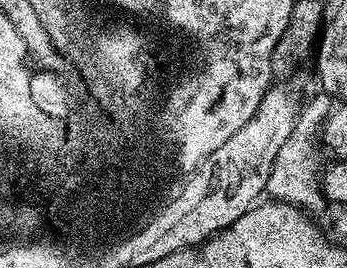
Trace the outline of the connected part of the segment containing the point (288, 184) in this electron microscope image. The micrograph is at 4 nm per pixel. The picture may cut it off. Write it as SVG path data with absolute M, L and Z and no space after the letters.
M322 94L315 95L311 100L302 104L299 117L295 121L295 128L289 137L289 141L285 141L285 145L281 145L281 153L277 153L277 161L273 161L273 173L267 182L267 191L270 192L276 200L284 203L294 203L296 207L304 209L312 209L319 202L324 202L324 194L320 190L320 171L319 155L315 152L315 143L311 140L311 134L318 132L323 126L324 119L329 114L328 100Z

